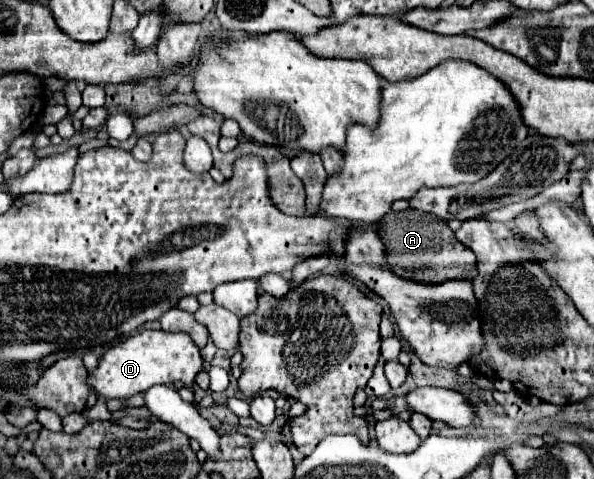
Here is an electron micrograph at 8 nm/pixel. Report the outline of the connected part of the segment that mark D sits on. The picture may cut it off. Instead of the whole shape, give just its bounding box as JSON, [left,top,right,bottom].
[88,329,202,399]

